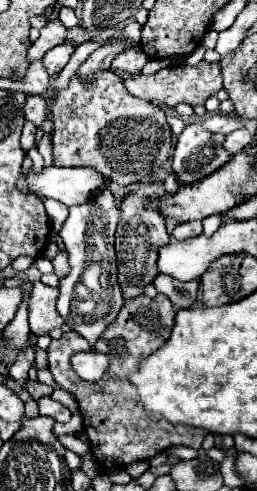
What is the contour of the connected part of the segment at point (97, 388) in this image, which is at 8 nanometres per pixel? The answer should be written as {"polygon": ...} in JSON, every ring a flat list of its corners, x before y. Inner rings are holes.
{"polygon":[[162,294,156,298,136,296,124,300,124,306,116,320,94,344,96,352,104,352,110,358,110,366,98,382,86,382,76,372,72,372,70,356,80,350,90,350,88,340,78,336,78,332,68,332,60,340,52,340,48,346,48,368,54,376,54,382,76,398,80,414,84,418,84,432,88,434,90,448,98,458,102,472,122,468,136,460,150,460,170,446,182,444,194,450,202,446,202,440,206,436,202,430,186,428,182,424,174,426,166,420,158,420,158,416,146,412,142,404,138,404,138,392,134,392,134,386,128,382,128,374,138,368,138,360,150,352,156,352,156,348,168,340,176,312,178,308,174,308]]}

